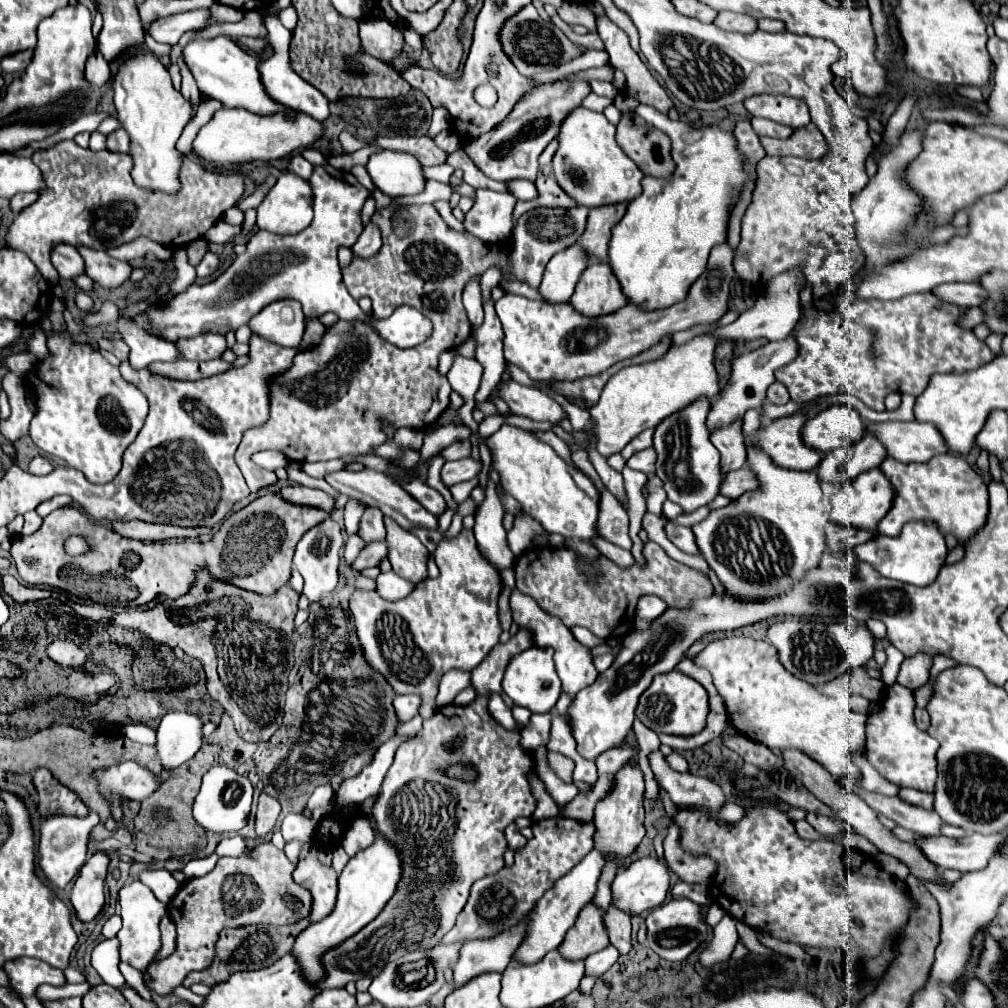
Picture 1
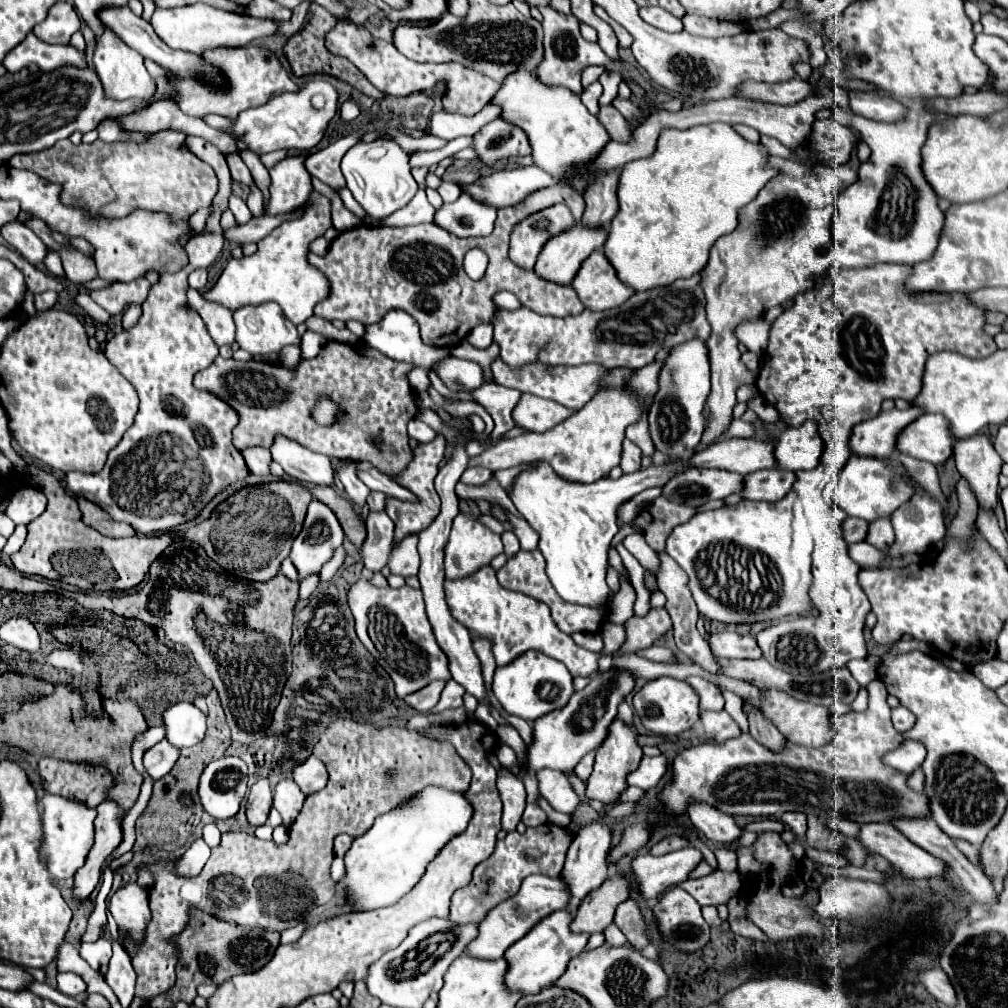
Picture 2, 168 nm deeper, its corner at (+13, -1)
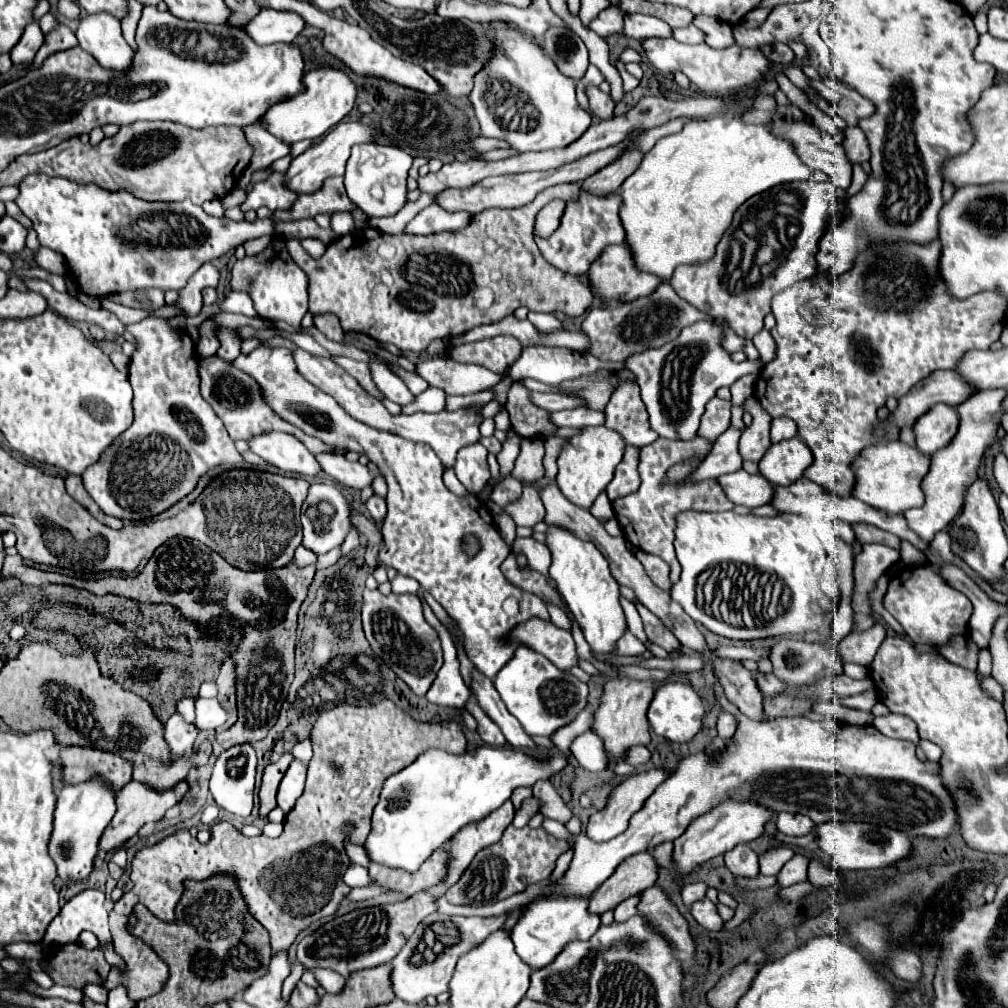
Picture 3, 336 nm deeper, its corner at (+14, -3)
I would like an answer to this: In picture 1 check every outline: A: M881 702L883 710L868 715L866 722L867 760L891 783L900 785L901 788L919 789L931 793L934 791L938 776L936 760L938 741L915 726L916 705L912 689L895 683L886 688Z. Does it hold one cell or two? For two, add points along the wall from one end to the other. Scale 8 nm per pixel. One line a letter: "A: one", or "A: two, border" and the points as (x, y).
A: one

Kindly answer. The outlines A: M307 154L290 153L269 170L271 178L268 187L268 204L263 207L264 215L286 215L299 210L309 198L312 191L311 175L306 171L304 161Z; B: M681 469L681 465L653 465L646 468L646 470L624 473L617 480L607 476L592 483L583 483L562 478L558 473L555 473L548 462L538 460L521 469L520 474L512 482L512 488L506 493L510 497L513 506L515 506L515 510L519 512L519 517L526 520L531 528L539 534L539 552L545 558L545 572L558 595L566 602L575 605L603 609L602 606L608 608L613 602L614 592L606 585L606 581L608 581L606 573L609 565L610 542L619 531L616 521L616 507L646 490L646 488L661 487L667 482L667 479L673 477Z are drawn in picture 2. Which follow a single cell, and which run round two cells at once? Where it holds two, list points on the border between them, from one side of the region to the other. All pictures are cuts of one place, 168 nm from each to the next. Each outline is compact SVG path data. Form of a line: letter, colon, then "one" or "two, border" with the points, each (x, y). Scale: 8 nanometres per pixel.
A: one
B: one

